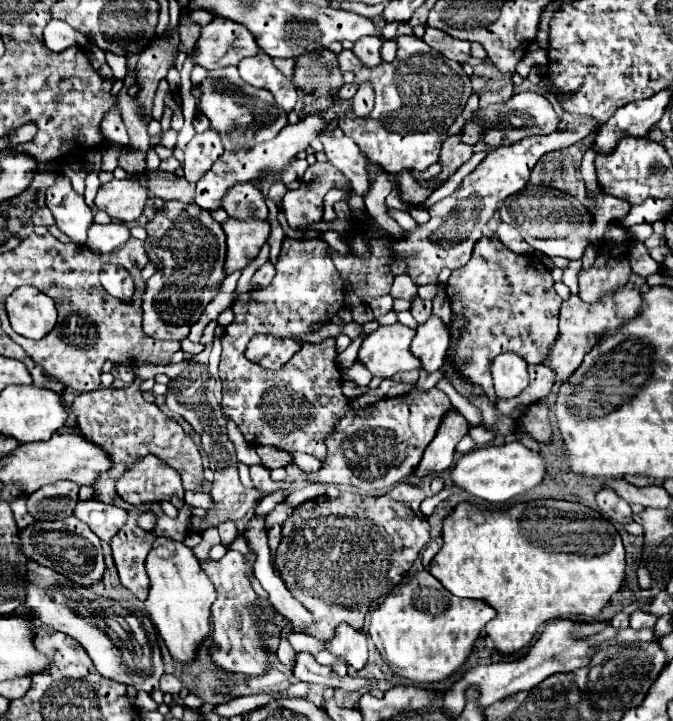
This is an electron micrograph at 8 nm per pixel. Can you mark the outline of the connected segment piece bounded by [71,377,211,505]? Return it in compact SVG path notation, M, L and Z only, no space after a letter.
M137 377L129 387L123 387L123 389L97 389L97 391L87 393L87 395L77 395L75 401L71 403L71 413L77 417L77 425L79 425L81 433L87 439L91 439L93 443L105 447L105 451L113 459L113 467L109 469L109 479L105 479L106 474L103 474L101 475L103 478L99 476L97 481L93 483L95 497L103 499L103 501L113 499L113 503L119 505L119 497L115 492L115 481L137 459L141 459L141 457L145 457L149 453L157 455L161 461L165 461L167 465L177 469L181 473L185 489L207 491L209 493L211 483L205 481L205 477L203 477L201 453L195 447L193 439L183 431L183 427L177 421L167 419L167 415L155 403L147 403L141 397L141 383L145 383L145 381Z

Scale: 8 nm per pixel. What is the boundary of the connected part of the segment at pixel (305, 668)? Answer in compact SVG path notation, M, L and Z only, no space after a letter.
M297 653L295 665L293 665L293 675L305 683L319 683L325 687L341 687L345 691L355 691L355 689L361 689L363 685L369 683L367 679L361 679L361 677L357 677L357 679L353 679L349 675L339 677L331 671L331 667L319 665L315 661L315 657L309 653Z

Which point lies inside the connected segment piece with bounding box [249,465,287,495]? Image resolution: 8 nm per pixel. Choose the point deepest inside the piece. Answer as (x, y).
(260, 475)

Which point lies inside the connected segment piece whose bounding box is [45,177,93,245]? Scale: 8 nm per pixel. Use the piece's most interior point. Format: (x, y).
(72, 216)

